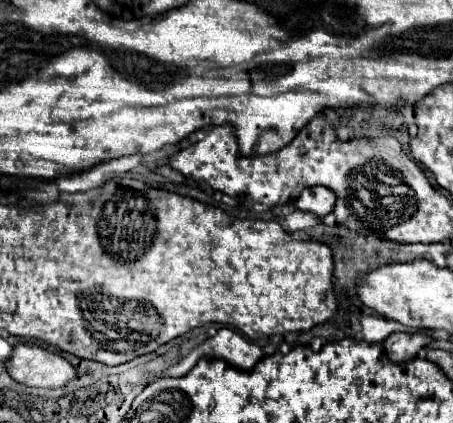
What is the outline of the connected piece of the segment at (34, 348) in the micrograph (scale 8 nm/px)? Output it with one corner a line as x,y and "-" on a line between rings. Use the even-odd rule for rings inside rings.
16,345
8,363
14,381
28,387
58,389
78,377
76,369
59,353
50,353
38,345

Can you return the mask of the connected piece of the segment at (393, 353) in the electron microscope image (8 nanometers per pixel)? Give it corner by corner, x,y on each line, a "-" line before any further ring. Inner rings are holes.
392,333
384,339
384,351
390,357
390,361
394,363
406,363
416,359
416,353
426,347
430,343
430,337
422,335
422,333

